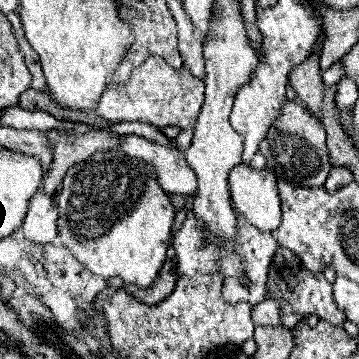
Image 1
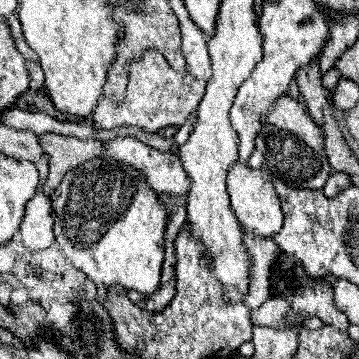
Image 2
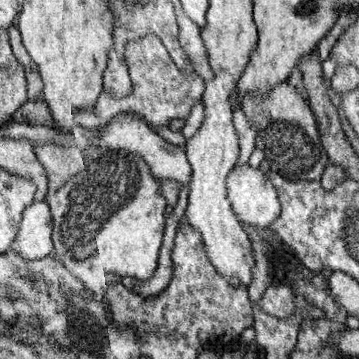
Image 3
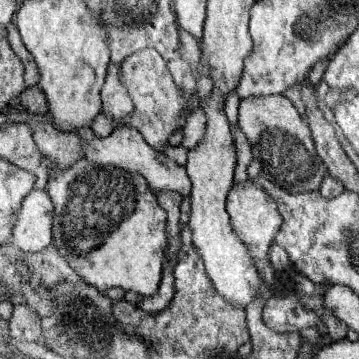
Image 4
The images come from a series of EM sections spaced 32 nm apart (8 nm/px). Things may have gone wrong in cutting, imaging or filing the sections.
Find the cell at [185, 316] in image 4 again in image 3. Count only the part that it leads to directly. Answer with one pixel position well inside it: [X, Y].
[198, 311]

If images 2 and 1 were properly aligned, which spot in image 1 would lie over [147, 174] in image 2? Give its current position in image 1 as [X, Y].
[153, 173]

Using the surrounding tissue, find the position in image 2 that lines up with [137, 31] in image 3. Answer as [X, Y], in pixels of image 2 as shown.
[136, 43]

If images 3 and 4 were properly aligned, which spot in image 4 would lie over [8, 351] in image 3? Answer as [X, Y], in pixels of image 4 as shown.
[6, 343]

